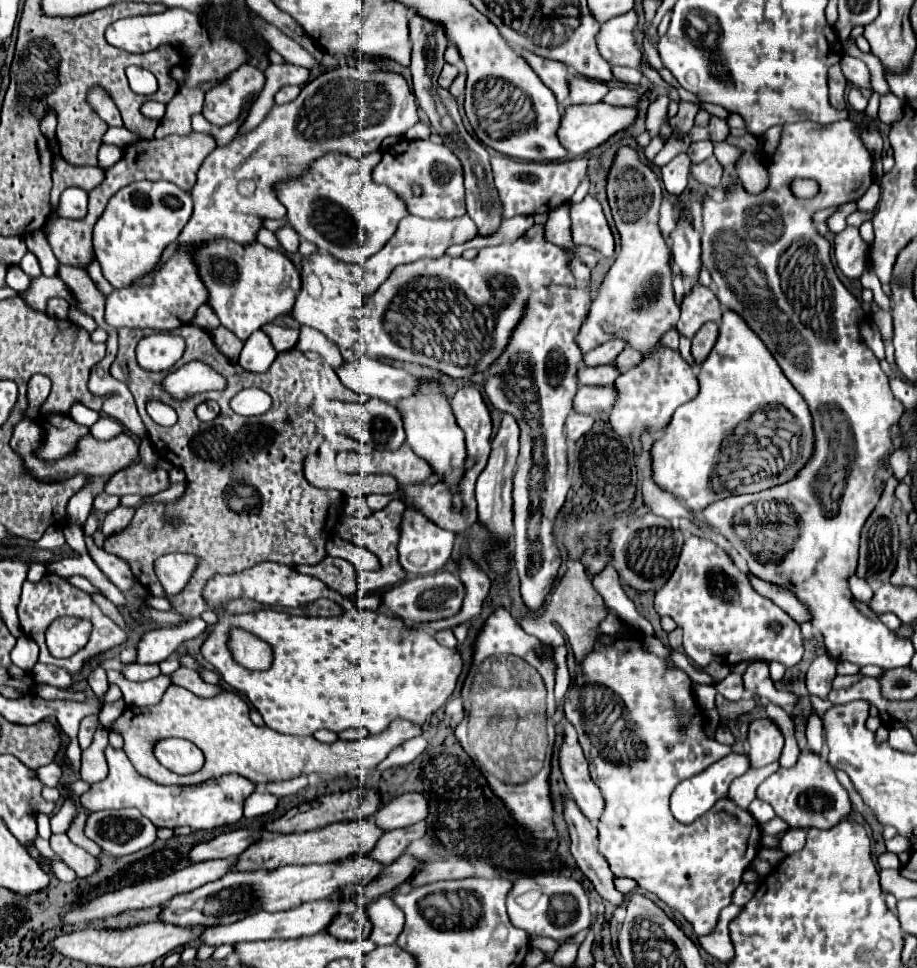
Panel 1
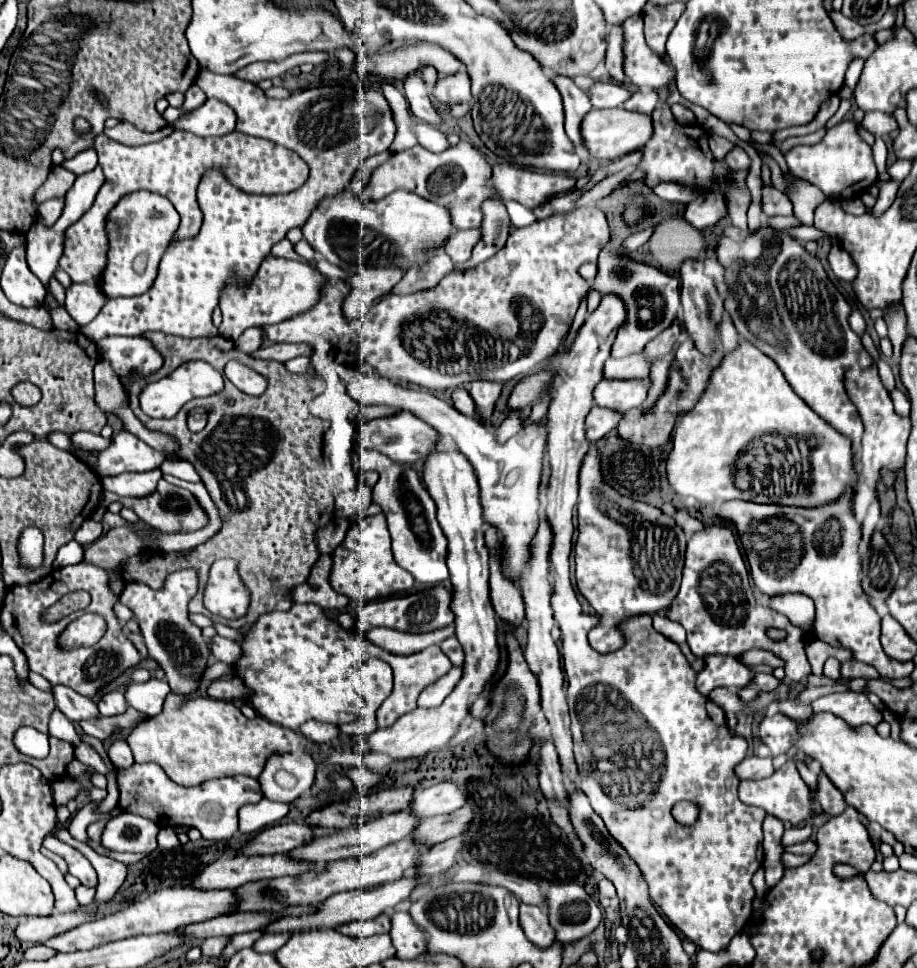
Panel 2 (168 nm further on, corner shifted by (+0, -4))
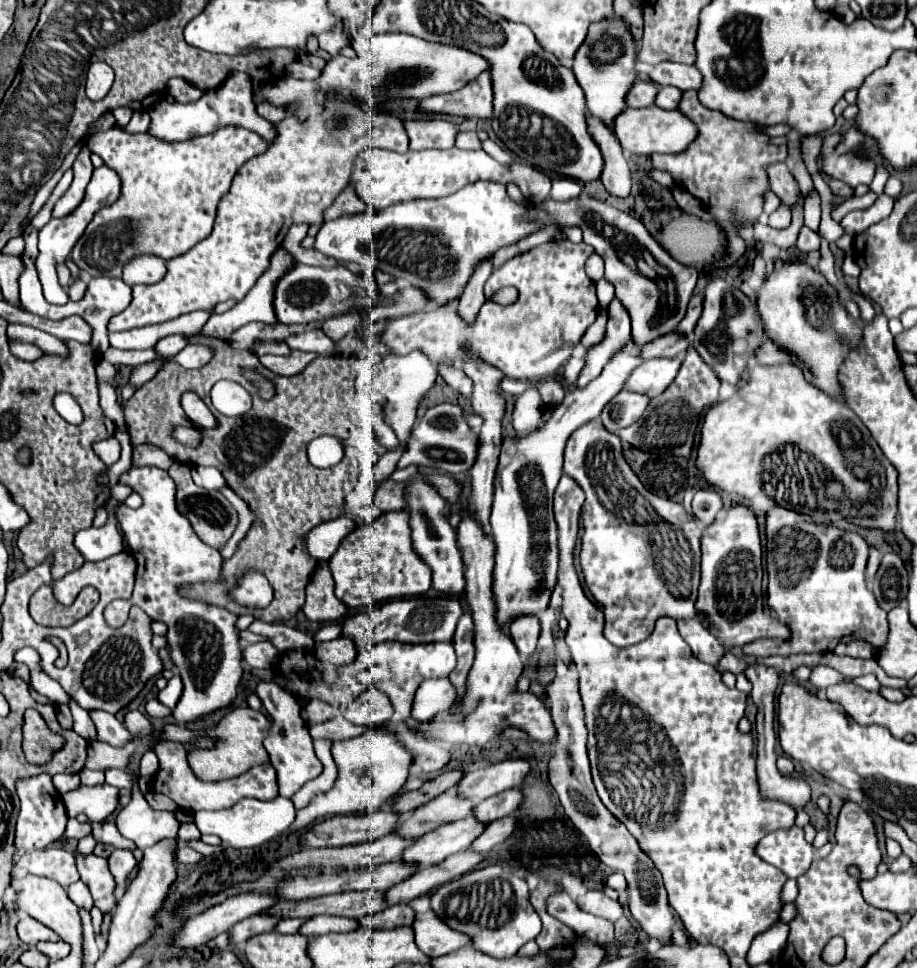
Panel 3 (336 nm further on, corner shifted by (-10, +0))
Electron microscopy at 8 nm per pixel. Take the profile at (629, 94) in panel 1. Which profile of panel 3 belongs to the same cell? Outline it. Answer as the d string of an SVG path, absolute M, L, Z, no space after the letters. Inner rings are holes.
M663 86L663 88L659 90L659 96L657 96L655 104L657 104L659 108L665 108L665 110L675 110L675 108L679 106L679 102L681 102L681 96L683 96L683 92L681 92L679 88Z

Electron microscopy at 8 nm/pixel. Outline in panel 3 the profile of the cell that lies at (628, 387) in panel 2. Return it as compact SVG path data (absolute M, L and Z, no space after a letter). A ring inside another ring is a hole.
M653 358L645 360L627 380L627 388L631 392L647 392L647 396L655 398L675 380L683 358Z

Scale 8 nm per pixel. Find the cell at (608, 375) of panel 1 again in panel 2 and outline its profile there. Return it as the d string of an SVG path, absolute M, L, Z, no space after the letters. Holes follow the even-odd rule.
M641 354L625 356L621 360L609 358L603 368L603 378L607 380L643 380L649 376L651 360L645 360Z

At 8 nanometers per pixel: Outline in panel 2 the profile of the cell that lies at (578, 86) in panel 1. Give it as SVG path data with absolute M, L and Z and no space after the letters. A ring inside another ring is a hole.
M593 82L589 86L589 98L593 108L615 108L621 106L631 92L617 82Z

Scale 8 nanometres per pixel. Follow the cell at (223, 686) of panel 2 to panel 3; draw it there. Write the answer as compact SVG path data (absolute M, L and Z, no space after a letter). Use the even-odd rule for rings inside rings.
M269 680L259 682L255 692L261 698L263 708L267 710L267 716L271 720L271 728L263 740L263 746L269 754L273 768L277 770L279 796L291 798L307 780L313 780L323 772L323 764L319 764L319 758L315 756L313 738L309 734L305 720L301 718L301 708L299 704L295 704L295 698L289 692L281 692L281 688Z

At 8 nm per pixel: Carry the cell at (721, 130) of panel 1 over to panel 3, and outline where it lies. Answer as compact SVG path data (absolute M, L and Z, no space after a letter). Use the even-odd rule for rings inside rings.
M771 164L769 170L769 180L771 180L771 190L779 196L779 200L793 210L799 198L799 184L795 180L795 176L791 174L791 170L787 168L787 164Z

